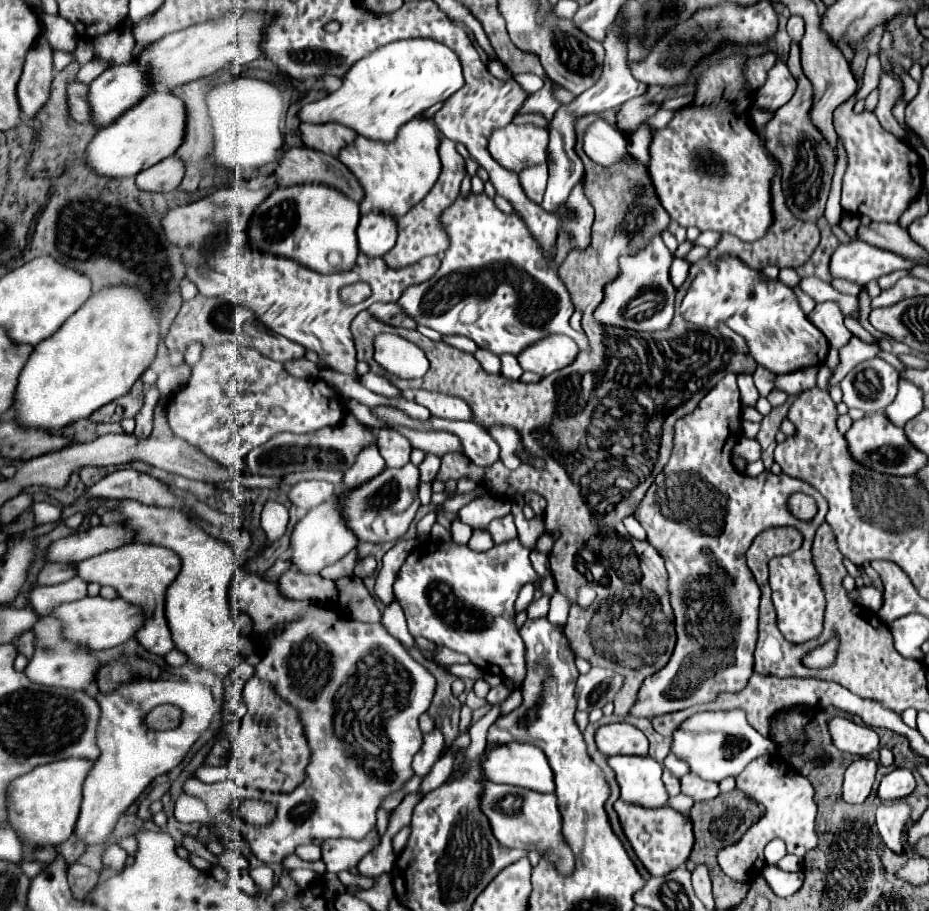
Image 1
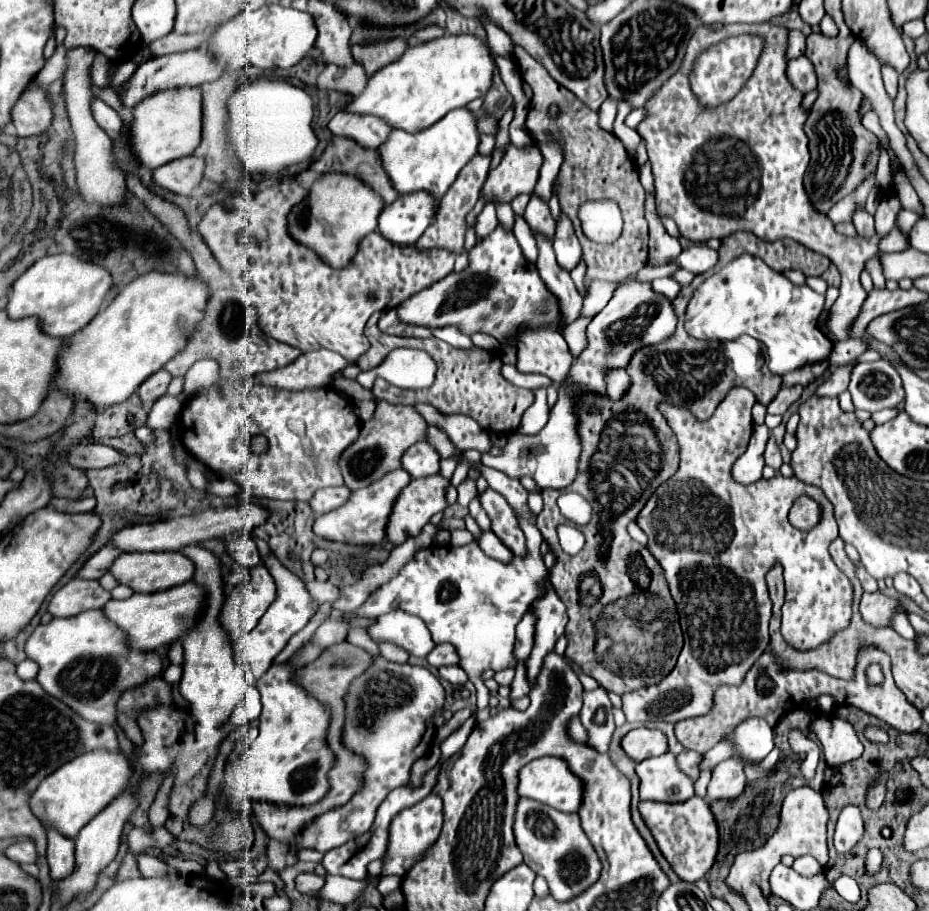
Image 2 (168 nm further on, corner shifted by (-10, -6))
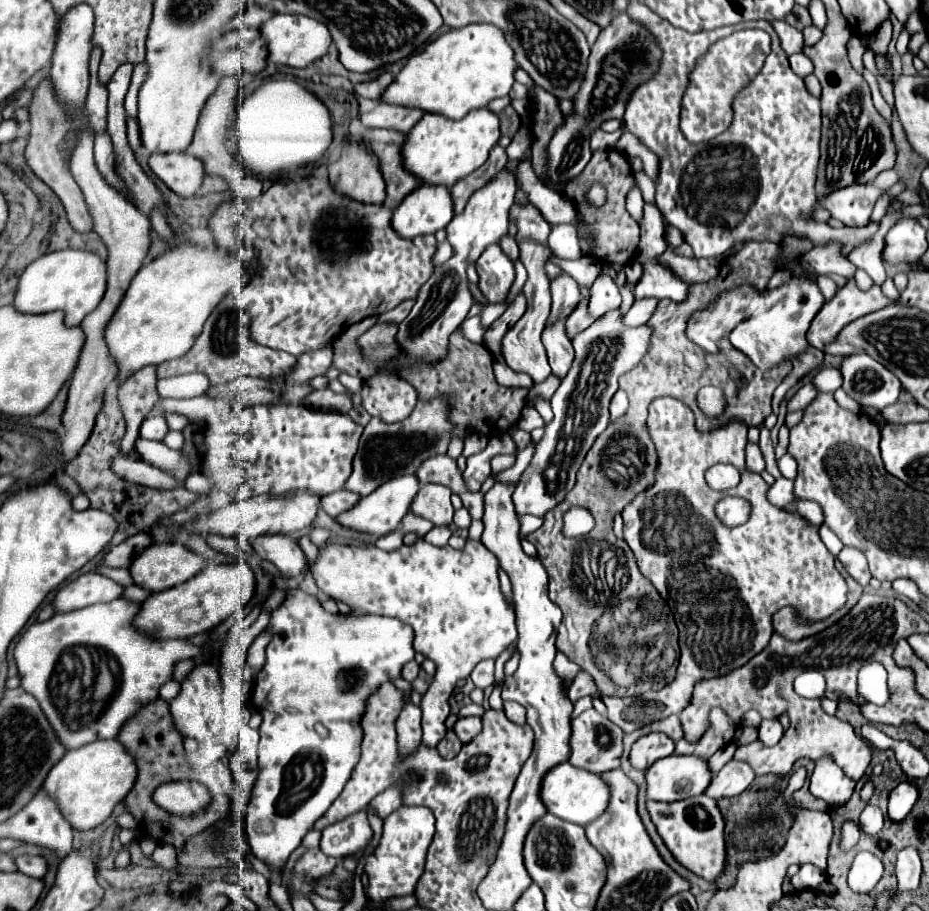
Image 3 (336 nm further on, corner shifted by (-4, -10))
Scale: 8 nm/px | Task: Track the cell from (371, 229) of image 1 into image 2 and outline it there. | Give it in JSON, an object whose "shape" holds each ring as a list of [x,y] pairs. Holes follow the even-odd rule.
{"shape":[[[428,191],[402,195],[392,205],[384,207],[378,231],[394,243],[412,245],[434,221],[438,205],[440,205],[438,199]]]}

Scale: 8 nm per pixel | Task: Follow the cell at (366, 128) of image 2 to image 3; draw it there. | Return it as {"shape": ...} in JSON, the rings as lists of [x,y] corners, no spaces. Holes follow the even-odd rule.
{"shape":[[[378,103],[378,107],[370,113],[360,115],[360,123],[370,129],[392,129],[392,131],[410,131],[410,127],[422,117],[420,109],[394,107],[386,103]]]}

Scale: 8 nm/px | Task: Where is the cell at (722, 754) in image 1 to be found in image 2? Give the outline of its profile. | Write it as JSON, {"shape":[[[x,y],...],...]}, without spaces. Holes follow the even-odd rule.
{"shape":[[[752,717],[740,723],[740,727],[736,727],[728,739],[736,743],[740,761],[760,761],[774,749],[774,729],[760,717]]]}

